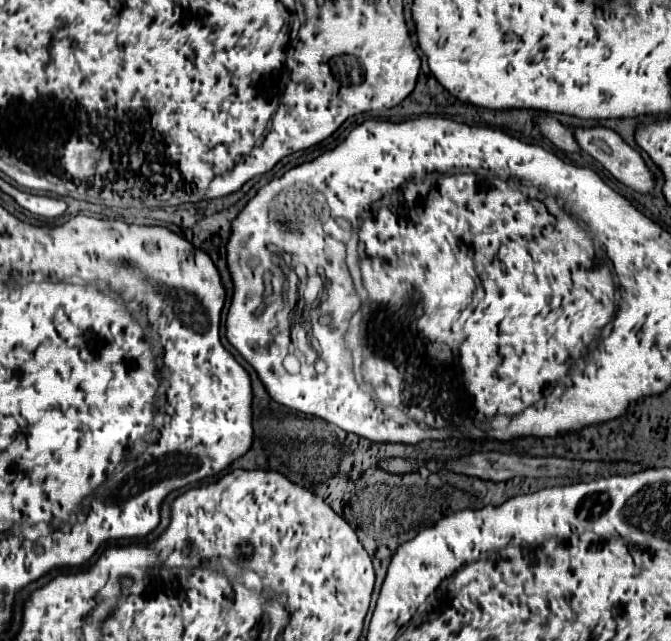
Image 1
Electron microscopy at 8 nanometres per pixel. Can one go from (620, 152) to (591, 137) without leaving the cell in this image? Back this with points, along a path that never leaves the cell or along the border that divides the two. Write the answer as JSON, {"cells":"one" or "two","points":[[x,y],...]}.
{"cells":"one","points":[[610,141]]}

